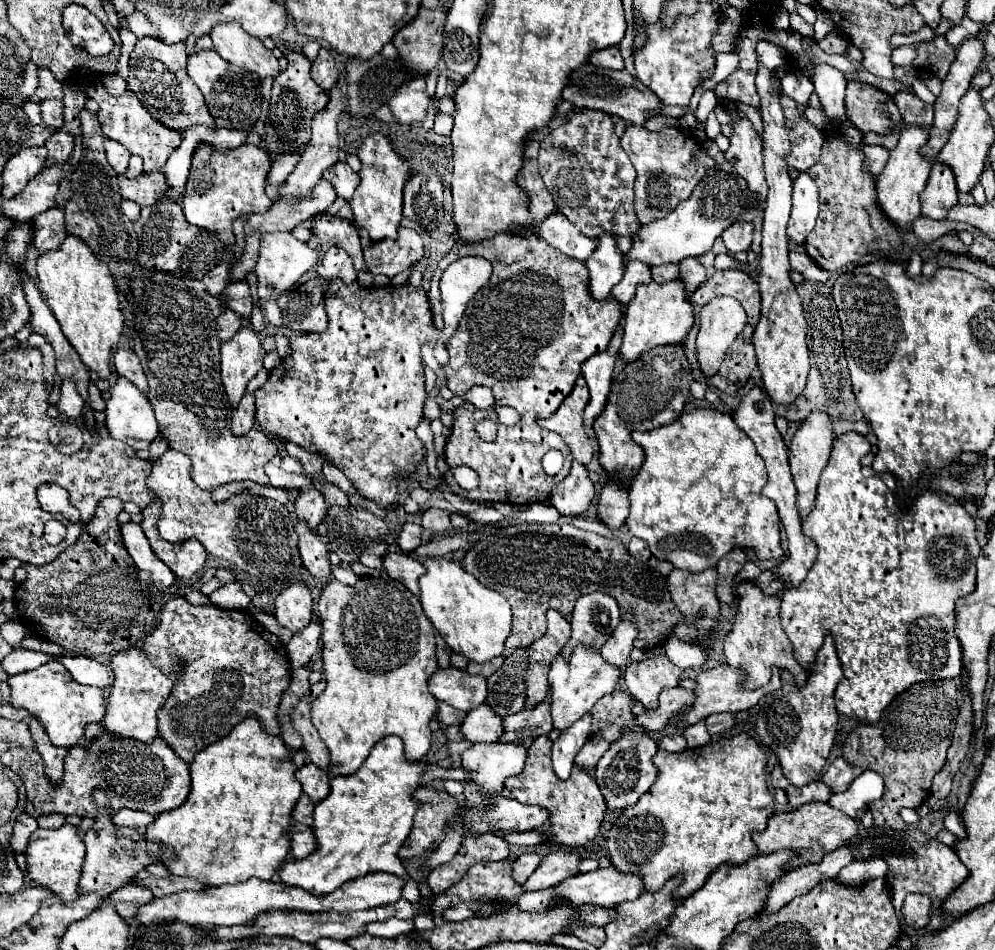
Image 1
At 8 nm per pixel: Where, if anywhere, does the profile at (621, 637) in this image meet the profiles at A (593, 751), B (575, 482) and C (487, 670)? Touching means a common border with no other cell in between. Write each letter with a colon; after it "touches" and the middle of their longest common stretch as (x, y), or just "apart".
A: apart
B: apart
C: apart

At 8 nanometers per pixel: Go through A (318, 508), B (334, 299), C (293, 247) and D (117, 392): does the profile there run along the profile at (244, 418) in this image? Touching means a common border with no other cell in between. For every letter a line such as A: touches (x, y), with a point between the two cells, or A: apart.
A: apart
B: touches (255, 405)
C: apart
D: apart

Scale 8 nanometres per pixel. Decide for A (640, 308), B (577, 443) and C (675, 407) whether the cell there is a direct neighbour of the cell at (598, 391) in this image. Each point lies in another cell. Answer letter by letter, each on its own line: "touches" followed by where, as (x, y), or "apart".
A: touches (622, 336)
B: touches (587, 402)
C: touches (604, 405)

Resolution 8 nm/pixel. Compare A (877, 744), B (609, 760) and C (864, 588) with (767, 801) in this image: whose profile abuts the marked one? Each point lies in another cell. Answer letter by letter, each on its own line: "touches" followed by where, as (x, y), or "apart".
A: apart
B: touches (651, 784)
C: apart

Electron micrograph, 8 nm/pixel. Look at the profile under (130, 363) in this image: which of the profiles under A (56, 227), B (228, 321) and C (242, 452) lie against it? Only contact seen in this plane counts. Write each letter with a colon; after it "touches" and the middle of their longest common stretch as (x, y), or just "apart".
A: apart
B: apart
C: touches (143, 370)

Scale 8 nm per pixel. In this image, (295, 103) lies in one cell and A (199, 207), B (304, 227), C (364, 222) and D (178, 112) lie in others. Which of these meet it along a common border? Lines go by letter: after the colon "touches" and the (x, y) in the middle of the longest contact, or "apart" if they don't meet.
A: touches (266, 152)
B: apart
C: apart
D: apart

